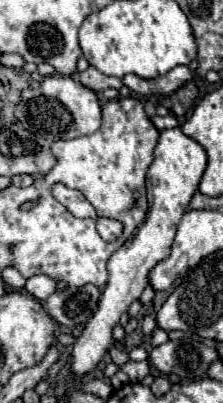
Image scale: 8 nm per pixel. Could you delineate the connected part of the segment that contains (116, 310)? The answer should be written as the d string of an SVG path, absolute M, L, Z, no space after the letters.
M167 128L159 132L159 142L153 150L153 162L147 170L146 197L148 201L147 216L145 222L139 224L129 236L129 240L113 252L107 264L109 280L105 290L101 292L99 308L87 322L83 334L77 338L73 346L73 360L69 372L75 378L81 378L97 368L107 348L113 344L113 328L119 324L119 318L123 312L129 310L129 306L141 296L141 292L147 286L149 270L165 260L169 256L177 224L181 216L187 212L187 206L191 202L191 196L199 188L199 180L207 168L207 156L201 144L197 144L193 138L181 132L181 128Z

